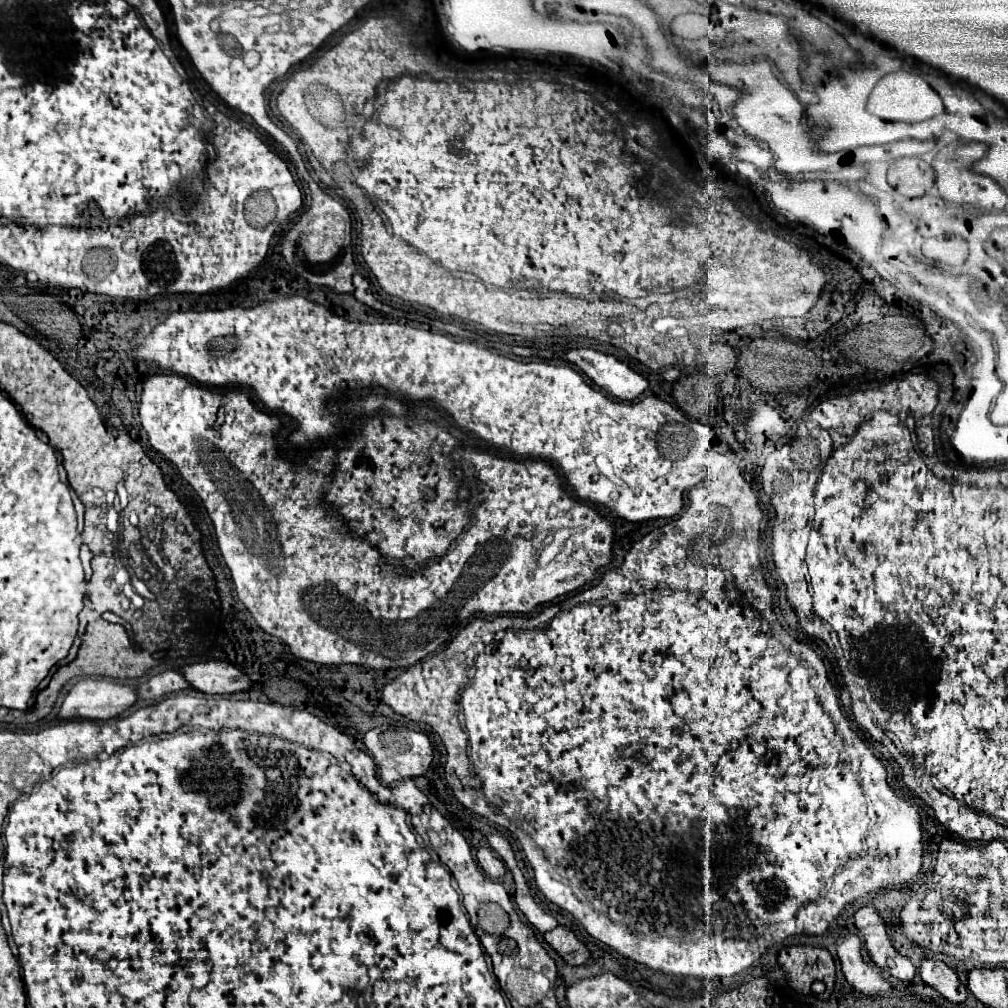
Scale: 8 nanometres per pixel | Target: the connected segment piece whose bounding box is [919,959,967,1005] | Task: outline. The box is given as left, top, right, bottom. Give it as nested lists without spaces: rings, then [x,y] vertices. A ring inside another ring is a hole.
[[[923,959],[919,975],[927,985],[931,985],[935,991],[939,991],[949,1003],[963,1005],[967,1001],[967,987],[959,981],[957,973],[943,961]]]

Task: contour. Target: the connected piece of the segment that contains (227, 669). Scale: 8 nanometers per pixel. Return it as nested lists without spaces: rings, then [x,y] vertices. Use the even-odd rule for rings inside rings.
[[[201,661],[179,669],[185,681],[197,691],[215,695],[215,693],[235,693],[249,689],[249,679],[231,663],[225,661]]]

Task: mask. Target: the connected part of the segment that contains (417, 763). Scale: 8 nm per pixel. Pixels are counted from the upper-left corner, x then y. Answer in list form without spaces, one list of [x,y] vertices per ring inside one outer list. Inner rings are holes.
[[[405,726],[395,729],[385,729],[385,731],[382,731],[380,728],[374,728],[373,731],[367,731],[367,733],[365,733],[363,743],[365,743],[367,751],[373,755],[373,761],[375,761],[375,765],[379,767],[379,775],[381,775],[381,781],[383,781],[383,783],[393,783],[393,781],[399,781],[399,779],[419,777],[419,775],[423,775],[423,773],[429,769],[431,759],[433,759],[433,757],[431,757],[431,755],[433,755],[433,747],[431,747],[429,737]]]

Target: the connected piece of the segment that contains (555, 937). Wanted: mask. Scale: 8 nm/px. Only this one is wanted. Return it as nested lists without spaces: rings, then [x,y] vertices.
[[[557,927],[545,933],[545,941],[563,957],[563,961],[571,967],[579,967],[589,959],[587,947],[573,935],[573,931],[565,927]]]

